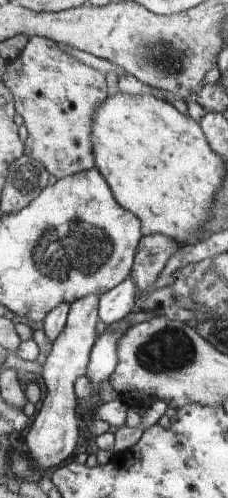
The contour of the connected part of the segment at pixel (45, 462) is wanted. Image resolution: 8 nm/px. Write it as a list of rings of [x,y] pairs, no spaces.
[[[90,295],[71,305],[67,325],[62,334],[52,343],[52,349],[43,365],[43,379],[47,395],[38,415],[33,416],[31,429],[26,436],[29,457],[34,469],[44,472],[46,469],[69,463],[78,449],[82,433],[82,423],[76,407],[78,399],[74,393],[74,383],[79,377],[85,377],[96,344],[96,325],[99,318],[99,296]]]

